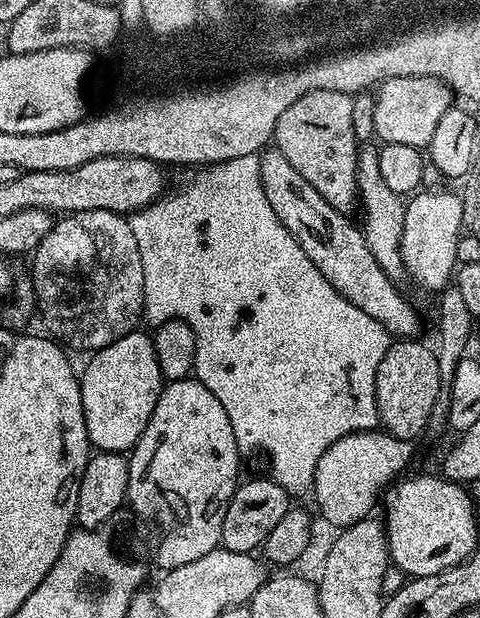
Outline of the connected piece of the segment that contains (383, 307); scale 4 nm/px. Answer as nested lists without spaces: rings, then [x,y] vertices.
[[[269,146],[259,153],[259,158],[262,190],[266,190],[266,199],[274,214],[290,230],[314,266],[322,271],[322,276],[354,306],[380,322],[389,335],[415,337],[420,326],[418,314],[398,292],[397,283],[378,266],[377,259],[365,244],[363,231],[357,225],[355,227],[345,213],[334,210],[326,198],[322,198],[322,194],[318,194],[318,190],[314,190],[314,186],[310,186],[310,182],[306,182],[290,162],[286,162],[282,150]]]

